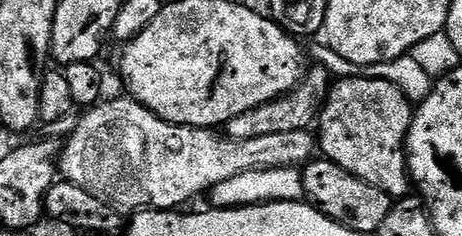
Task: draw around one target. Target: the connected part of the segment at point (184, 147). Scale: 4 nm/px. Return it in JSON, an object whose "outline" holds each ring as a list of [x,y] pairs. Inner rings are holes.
{"outline":[[[123,96],[124,98],[116,98],[113,102],[109,100],[101,101],[99,104],[85,109],[79,115],[74,132],[69,134],[66,141],[63,143],[58,159],[58,170],[67,181],[78,184],[78,188],[86,188],[86,192],[90,192],[90,196],[98,196],[98,200],[102,200],[102,204],[112,206],[121,212],[139,212],[141,210],[171,210],[179,211],[187,204],[191,198],[196,198],[200,193],[211,191],[213,186],[220,182],[230,180],[234,176],[238,176],[242,172],[250,172],[251,170],[282,170],[285,168],[300,168],[305,164],[313,161],[314,155],[318,150],[318,138],[311,129],[299,130],[298,132],[274,132],[274,136],[258,136],[250,140],[238,140],[237,138],[229,138],[221,136],[219,133],[213,132],[208,128],[198,126],[174,126],[171,122],[164,122],[156,114],[151,114],[141,102],[133,102],[131,97]]]}

